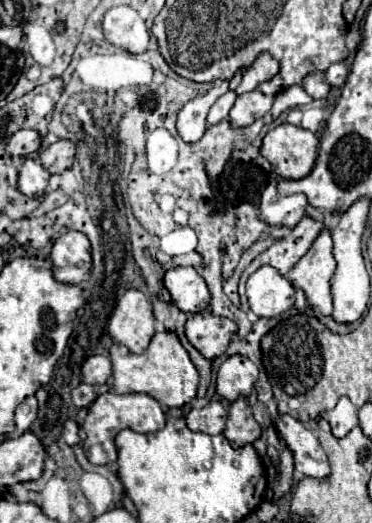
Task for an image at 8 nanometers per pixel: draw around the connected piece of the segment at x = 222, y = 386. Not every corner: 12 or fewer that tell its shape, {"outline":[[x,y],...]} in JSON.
{"outline":[[233,355],[219,367],[217,393],[249,397],[259,369]]}

